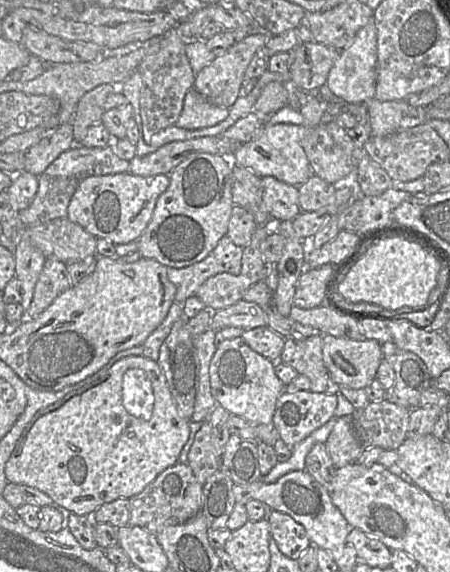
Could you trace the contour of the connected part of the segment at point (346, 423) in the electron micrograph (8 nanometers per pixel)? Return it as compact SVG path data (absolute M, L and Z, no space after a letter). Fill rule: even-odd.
M352 416L337 419L325 447L335 469L356 462L364 449L356 436Z

